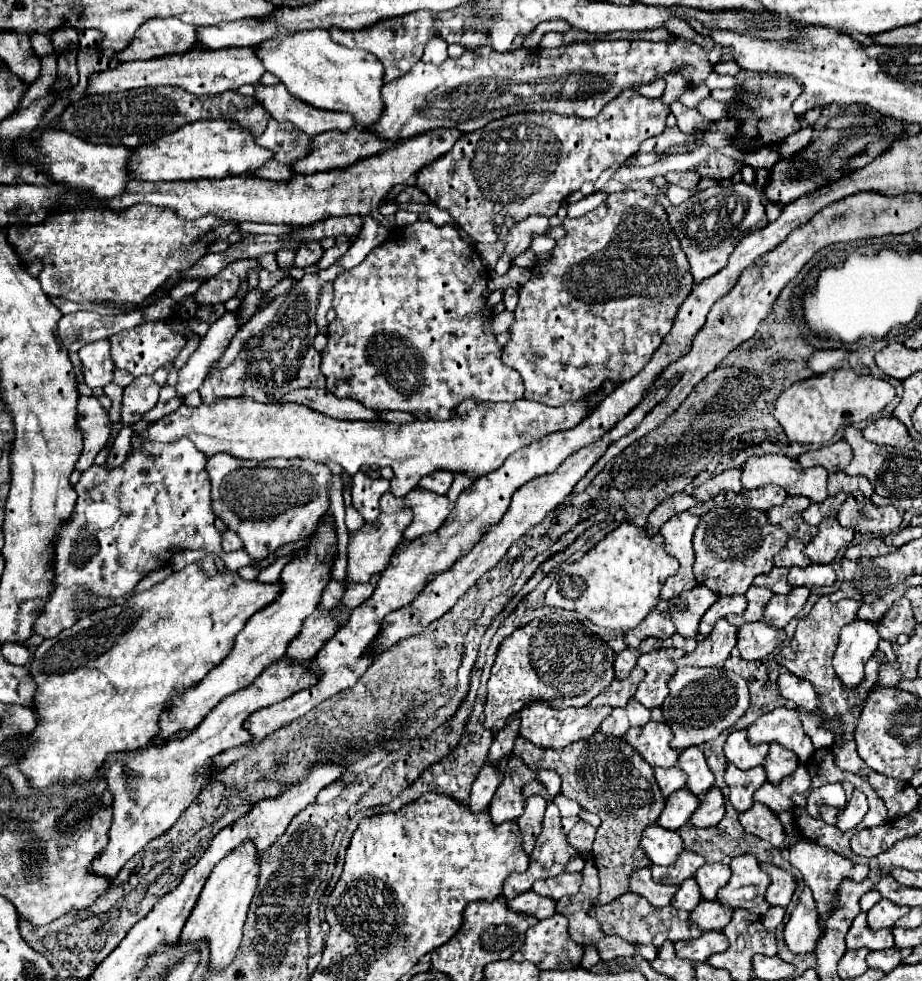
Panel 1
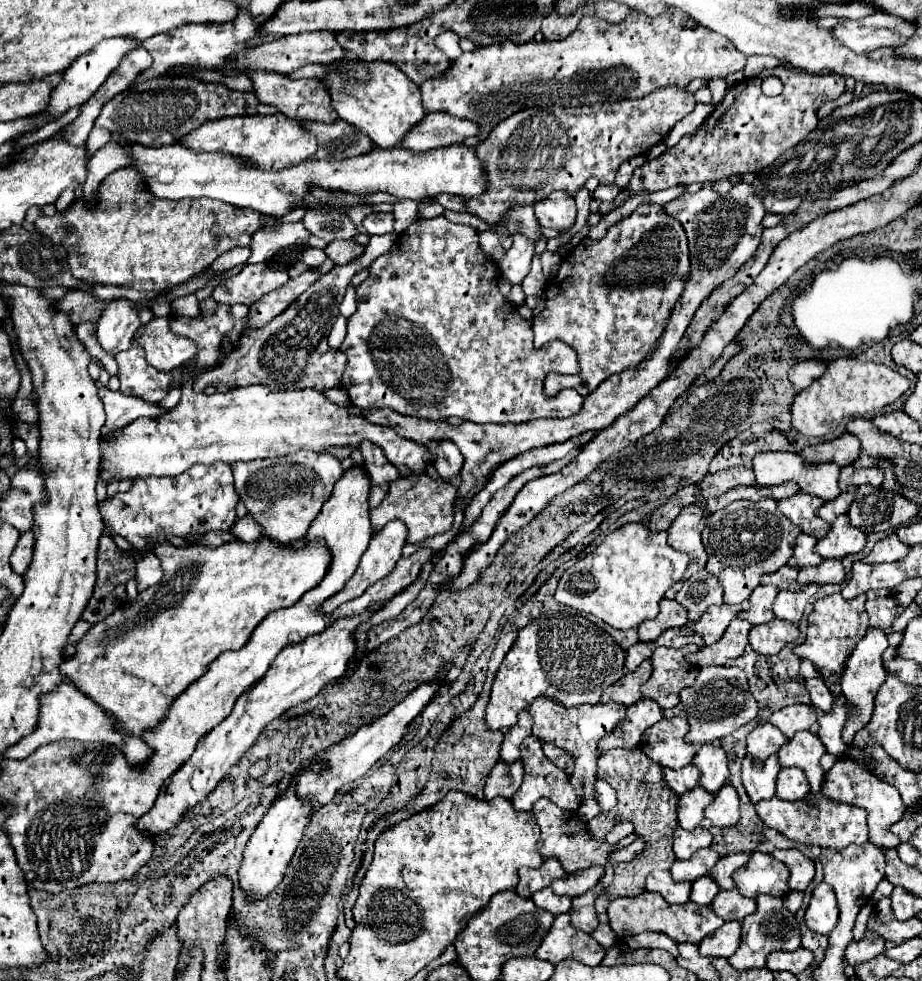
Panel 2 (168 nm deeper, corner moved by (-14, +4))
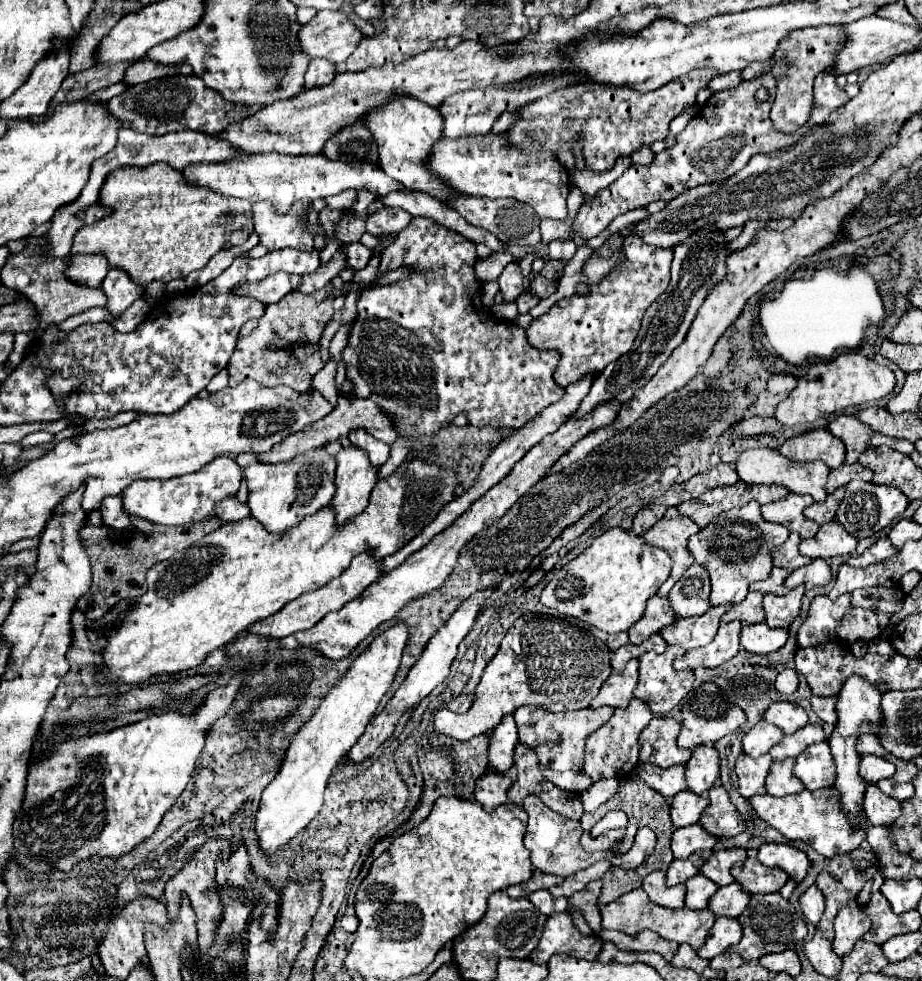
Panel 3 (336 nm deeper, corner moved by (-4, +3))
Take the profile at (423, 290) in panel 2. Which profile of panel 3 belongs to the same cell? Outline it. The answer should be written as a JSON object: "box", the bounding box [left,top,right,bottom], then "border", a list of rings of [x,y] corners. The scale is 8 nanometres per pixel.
{"box":[343,218,565,438],"border":[[[413,218],[409,228],[401,230],[399,236],[395,238],[395,242],[391,246],[385,248],[383,256],[381,256],[381,266],[379,266],[379,274],[399,268],[399,266],[407,266],[407,268],[417,268],[417,272],[413,272],[413,276],[409,276],[409,280],[401,280],[397,284],[387,284],[387,288],[369,288],[369,292],[363,292],[357,300],[357,320],[355,326],[351,330],[349,336],[349,346],[343,352],[343,360],[347,366],[347,378],[353,380],[355,384],[355,396],[357,398],[369,398],[377,404],[381,404],[381,408],[385,408],[385,412],[389,412],[389,416],[395,418],[397,430],[403,436],[411,436],[411,438],[431,438],[441,430],[441,424],[449,424],[457,414],[467,412],[469,416],[469,424],[483,428],[485,426],[507,426],[507,428],[521,428],[525,426],[533,416],[537,416],[537,412],[541,412],[543,408],[547,408],[549,404],[557,402],[565,390],[555,384],[553,380],[553,372],[559,364],[559,356],[553,350],[537,350],[527,342],[525,330],[511,324],[509,322],[501,322],[497,320],[487,308],[483,308],[481,304],[481,286],[475,278],[475,266],[477,262],[477,252],[475,252],[475,244],[467,238],[463,238],[457,232],[451,232],[449,228],[437,224],[431,218]]]}

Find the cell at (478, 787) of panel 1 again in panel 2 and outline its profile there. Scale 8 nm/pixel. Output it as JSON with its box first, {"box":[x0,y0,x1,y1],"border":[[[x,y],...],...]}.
{"box":[485,761,523,801],"border":[[[499,761],[485,783],[485,799],[491,801],[495,797],[505,797],[511,799],[513,793],[519,789],[523,779],[523,763],[515,761],[515,763],[503,763]]]}

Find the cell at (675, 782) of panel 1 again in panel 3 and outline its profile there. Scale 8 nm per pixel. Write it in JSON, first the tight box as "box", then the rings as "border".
{"box":[631,762,685,798],"border":[[[637,762],[633,772],[631,772],[635,780],[643,780],[649,788],[657,790],[661,796],[671,798],[677,792],[685,790],[685,766],[673,766],[673,768],[657,768],[655,764],[641,764]]]}

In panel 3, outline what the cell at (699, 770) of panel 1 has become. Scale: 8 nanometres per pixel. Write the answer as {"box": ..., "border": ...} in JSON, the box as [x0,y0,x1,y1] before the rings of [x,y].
{"box":[685,744,719,794],"border":[[[701,744],[693,748],[693,756],[687,762],[685,780],[691,792],[705,794],[719,780],[719,754],[713,744]]]}

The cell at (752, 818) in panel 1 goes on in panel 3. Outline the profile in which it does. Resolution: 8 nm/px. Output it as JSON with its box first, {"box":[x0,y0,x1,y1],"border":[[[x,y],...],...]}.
{"box":[751,786,865,858],"border":[[[829,786],[821,790],[803,790],[801,794],[791,794],[783,798],[775,798],[771,794],[757,794],[751,798],[755,812],[783,836],[793,842],[807,842],[817,854],[831,858],[835,854],[847,854],[861,846],[865,840],[865,828],[853,830],[845,812],[839,808],[839,792]]]}

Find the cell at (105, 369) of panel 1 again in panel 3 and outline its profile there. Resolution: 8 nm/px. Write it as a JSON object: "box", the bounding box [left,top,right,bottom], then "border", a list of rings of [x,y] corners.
{"box":[103,268,143,316],"border":[[[111,268],[103,280],[103,292],[107,294],[107,308],[113,316],[119,316],[127,306],[143,296],[143,288],[131,280],[121,268]]]}

